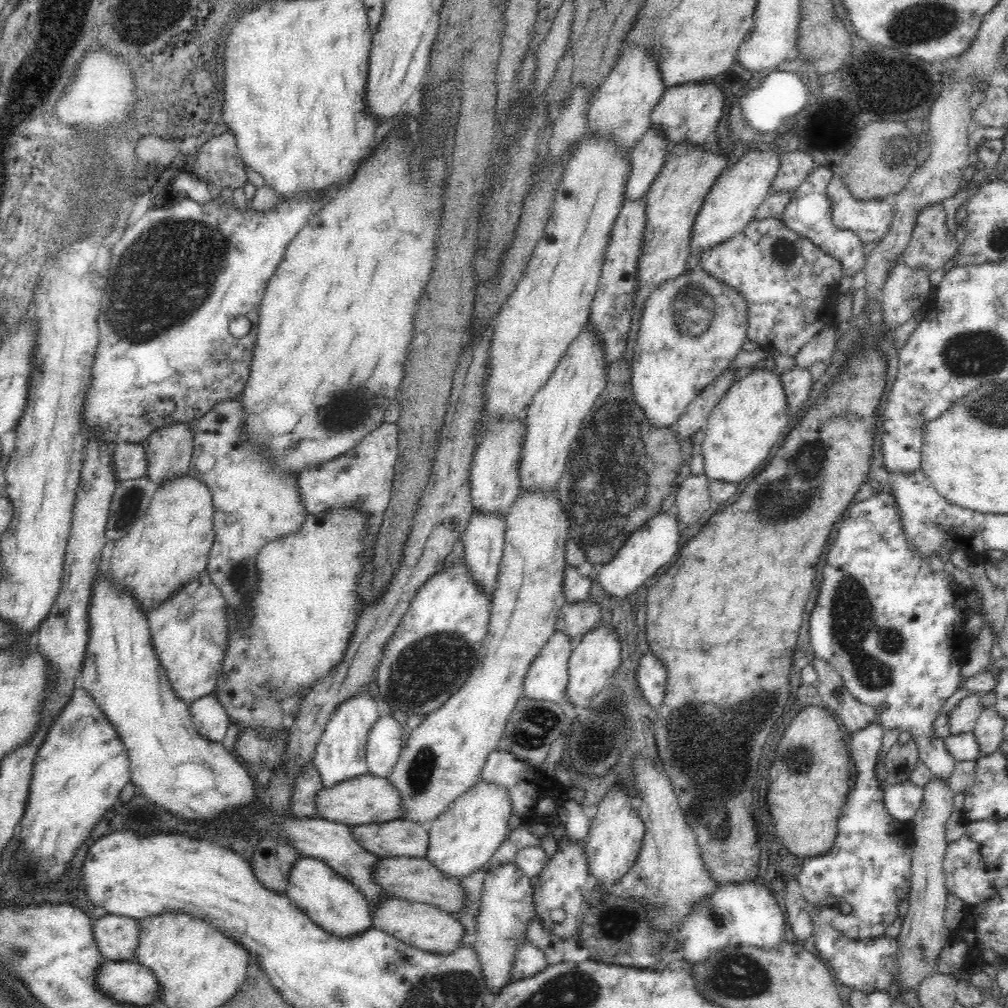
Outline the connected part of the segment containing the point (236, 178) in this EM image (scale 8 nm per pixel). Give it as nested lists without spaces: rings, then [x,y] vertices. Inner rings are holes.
[[[228,130],[197,149],[187,169],[220,188],[228,186],[233,190],[246,184],[244,162],[236,147],[236,137]]]

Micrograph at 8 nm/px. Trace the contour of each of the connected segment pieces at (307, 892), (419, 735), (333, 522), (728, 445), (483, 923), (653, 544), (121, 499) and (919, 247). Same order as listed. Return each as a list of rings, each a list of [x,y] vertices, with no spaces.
[[[301,856],[292,864],[286,893],[288,900],[336,937],[352,937],[371,927],[371,908],[359,888],[317,858]]]
[[[548,492],[548,494],[526,494],[526,496],[518,496],[516,502],[512,504],[512,508],[505,516],[505,528],[506,537],[504,552],[502,555],[502,562],[500,562],[500,570],[497,576],[497,587],[494,592],[494,598],[492,598],[489,623],[487,633],[482,641],[482,648],[479,654],[477,665],[472,670],[472,674],[467,678],[466,682],[457,690],[441,708],[437,708],[428,716],[424,718],[416,730],[412,731],[409,740],[405,743],[405,746],[400,750],[400,756],[396,760],[396,764],[392,766],[390,774],[386,776],[386,779],[392,783],[392,786],[396,787],[398,795],[400,795],[400,818],[410,820],[412,822],[420,823],[425,827],[433,823],[460,795],[468,792],[477,782],[481,781],[481,772],[487,758],[498,748],[498,742],[504,737],[504,729],[512,714],[513,708],[516,706],[519,698],[522,697],[522,682],[524,682],[524,676],[526,676],[526,670],[530,662],[534,660],[534,656],[540,652],[540,648],[544,646],[545,642],[554,633],[554,624],[560,614],[561,609],[565,604],[565,595],[562,590],[562,580],[564,580],[564,544],[567,542],[567,533],[569,532],[569,526],[571,524],[568,515],[562,511],[559,504],[559,493]]]
[[[334,509],[319,516],[308,514],[300,532],[277,538],[258,553],[256,564],[259,581],[250,602],[249,627],[245,633],[240,633],[233,618],[234,611],[228,608],[233,631],[229,634],[222,674],[213,692],[227,710],[231,722],[239,722],[241,728],[259,728],[266,737],[276,735],[276,730],[285,728],[282,716],[290,705],[290,702],[284,702],[284,709],[280,700],[290,700],[294,692],[311,689],[336,666],[336,662],[340,662],[356,628],[356,616],[364,606],[357,602],[356,578],[360,572],[360,538],[365,536],[366,520],[362,513],[352,509]]]
[[[754,368],[730,386],[708,417],[701,444],[704,474],[708,481],[720,480],[730,484],[747,479],[767,460],[780,435],[787,433],[792,424],[780,374]]]
[[[514,862],[498,865],[485,874],[475,932],[478,940],[473,946],[478,953],[487,988],[492,988],[495,994],[512,980],[511,969],[515,951],[519,943],[527,938],[526,926],[535,915],[532,905],[532,892],[535,889],[535,883],[522,873]]]
[[[660,511],[648,520],[646,524],[634,530],[628,540],[618,549],[615,557],[607,565],[598,568],[597,582],[600,583],[604,593],[614,599],[626,598],[632,592],[646,583],[648,578],[653,578],[667,562],[670,562],[678,554],[678,541],[681,530],[677,517],[668,512]]]
[[[146,476],[118,481],[105,527],[105,537],[110,543],[128,534],[150,506],[157,488],[156,482],[150,481]]]
[[[942,202],[938,204],[926,204],[914,220],[912,226],[912,234],[910,240],[906,244],[906,248],[902,250],[900,260],[904,265],[913,270],[925,270],[925,272],[934,272],[943,268],[943,266],[952,258],[954,258],[960,243],[956,241],[954,233],[950,233],[950,229],[946,225],[946,212]]]

